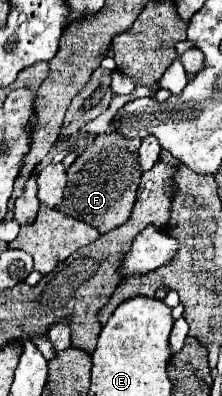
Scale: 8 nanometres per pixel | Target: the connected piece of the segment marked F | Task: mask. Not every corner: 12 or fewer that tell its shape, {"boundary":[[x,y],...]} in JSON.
{"boundary":[[117,131],[67,169],[59,211],[107,233],[127,223],[141,139]]}

